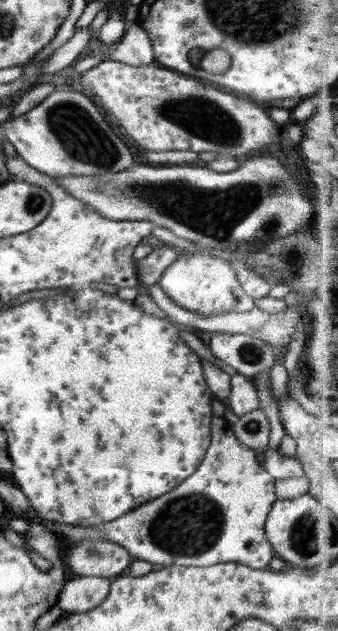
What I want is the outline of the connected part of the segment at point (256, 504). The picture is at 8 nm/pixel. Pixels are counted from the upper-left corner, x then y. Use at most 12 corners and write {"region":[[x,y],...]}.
{"region":[[213,415],[198,469],[62,541],[156,567],[269,567],[275,480]]}

